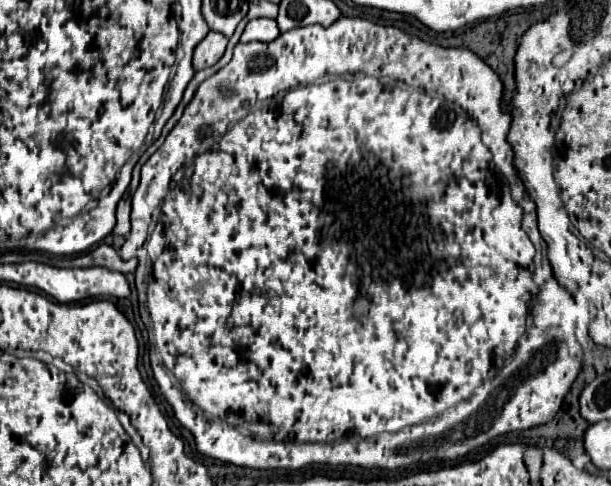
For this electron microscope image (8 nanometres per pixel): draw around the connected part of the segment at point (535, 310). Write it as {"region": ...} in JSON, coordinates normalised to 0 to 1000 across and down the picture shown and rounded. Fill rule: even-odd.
{"region":[[[560,33],[560,37],[556,37],[556,41],[550,41],[550,45],[547,45],[547,49],[543,49],[543,53],[537,53],[537,58],[530,58],[530,53],[501,53],[501,58],[481,58],[481,62],[475,62],[475,66],[465,66],[465,70],[458,70],[458,74],[455,74],[455,78],[452,78],[452,82],[448,82],[448,86],[439,86],[439,91],[435,91],[435,86],[406,86],[406,91],[396,91],[396,86],[390,86],[390,91],[386,91],[386,99],[383,99],[383,115],[380,115],[380,123],[376,123],[376,128],[373,128],[373,132],[370,132],[370,136],[367,136],[367,140],[363,140],[363,144],[360,144],[360,148],[354,148],[354,152],[350,152],[350,156],[344,156],[344,160],[340,160],[340,165],[337,165],[337,169],[331,169],[331,173],[327,173],[327,181],[324,181],[324,185],[321,185],[321,193],[318,193],[318,202],[314,202],[314,210],[311,210],[311,214],[308,214],[308,218],[304,218],[304,226],[301,226],[301,235],[298,235],[298,243],[295,243],[295,251],[291,251],[291,255],[288,255],[288,259],[285,259],[285,267],[282,267],[282,272],[278,272],[278,276],[275,276],[275,284],[272,284],[272,288],[268,288],[268,296],[265,296],[265,300],[262,300],[262,305],[259,305],[259,309],[255,309],[255,313],[252,313],[252,317],[249,317],[249,321],[245,321],[245,329],[242,329],[242,333],[239,333],[239,337],[236,337],[236,342],[232,342],[232,370],[229,370],[229,383],[226,383],[226,391],[223,391],[223,395],[219,395],[219,403],[216,403],[216,473],[213,473],[213,481],[209,481],[209,490],[206,490],[206,498],[203,498],[203,506],[200,506],[200,510],[196,510],[196,527],[200,527],[200,531],[226,531],[226,539],[229,539],[229,543],[226,543],[226,551],[223,551],[223,593],[226,593],[226,617],[229,617],[229,634],[239,634],[239,593],[242,593],[242,638],[245,638],[245,650],[249,650],[249,663],[252,663],[252,679],[255,679],[255,708],[259,708],[259,724],[262,724],[262,733],[265,733],[265,737],[255,737],[255,728],[249,728],[249,737],[245,737],[245,741],[249,741],[249,757],[252,757],[252,778],[255,778],[255,786],[259,786],[259,790],[262,790],[262,802],[265,802],[265,811],[268,811],[268,815],[272,815],[272,823],[275,823],[275,827],[278,827],[278,831],[282,831],[282,840],[285,840],[285,852],[288,852],[288,860],[291,860],[291,864],[295,864],[295,872],[298,872],[298,877],[304,877],[304,881],[308,881],[308,885],[311,885],[311,889],[314,889],[314,893],[318,893],[318,901],[321,901],[321,918],[324,918],[324,926],[327,926],[327,930],[331,930],[331,934],[337,934],[337,938],[344,938],[344,942],[354,942],[354,947],[363,947],[363,951],[376,951],[376,955],[386,955],[386,959],[409,959],[409,963],[429,963],[429,967],[439,967],[439,963],[494,963],[494,959],[501,959],[501,955],[579,955],[579,959],[592,959],[592,963],[635,963],[635,967],[645,967],[645,963],[655,963],[655,959],[668,959],[668,955],[674,955],[674,951],[684,951],[684,947],[707,947],[707,942],[710,942],[710,938],[714,938],[714,942],[720,942],[720,947],[733,947],[733,942],[750,942],[750,938],[759,938],[759,934],[766,934],[766,930],[769,930],[769,926],[776,926],[776,922],[779,922],[779,918],[789,918],[789,914],[792,914],[792,909],[799,909],[799,905],[802,905],[802,901],[809,901],[809,897],[818,897],[818,893],[828,893],[828,889],[841,889],[841,885],[861,885],[861,881],[871,881],[871,877],[884,877],[884,872],[894,872],[894,868],[897,868],[897,864],[903,864],[903,860],[907,860],[907,856],[910,856],[910,848],[913,848],[913,844],[917,844],[917,835],[920,835],[920,823],[923,823],[923,815],[926,815],[926,807],[930,807],[930,802],[933,802],[933,794],[936,794],[936,786],[939,786],[939,778],[943,778],[943,774],[946,774],[946,770],[943,770],[943,757],[946,757],[946,753],[953,753],[953,716],[949,716],[949,708],[946,708],[946,704],[943,704],[943,687],[939,687],[939,667],[943,667],[943,642],[939,642],[939,617],[936,617],[936,609],[933,609],[933,605],[930,605],[930,601],[926,601],[926,597],[923,597],[923,593],[920,593],[920,588],[913,588],[913,580],[910,580],[910,576],[907,576],[907,568],[903,568],[903,556],[900,556],[900,543],[897,543],[897,531],[894,531],[894,498],[890,498],[890,494],[887,494],[887,486],[884,486],[884,481],[881,481],[881,469],[877,469],[877,424],[874,424],[874,416],[871,416],[871,412],[867,412],[867,407],[864,407],[864,403],[861,403],[861,391],[858,391],[858,379],[854,379],[854,374],[851,374],[851,366],[848,366],[848,362],[845,362],[845,350],[841,350],[841,342],[838,342],[838,305],[835,305],[835,296],[831,296],[831,292],[828,292],[828,276],[831,276],[831,263],[835,263],[835,235],[828,235],[828,230],[822,230],[822,226],[818,226],[818,202],[822,202],[822,169],[818,169],[818,160],[815,160],[815,156],[812,156],[812,152],[809,152],[809,148],[805,148],[805,140],[802,140],[802,136],[799,136],[799,132],[792,132],[792,128],[789,128],[789,123],[786,123],[786,119],[782,119],[782,115],[779,115],[779,111],[776,111],[776,107],[773,107],[773,103],[766,103],[766,99],[723,99],[723,95],[714,95],[714,91],[700,91],[700,86],[694,86],[694,82],[687,82],[687,78],[674,78],[674,74],[664,74],[664,70],[661,70],[661,66],[655,66],[655,62],[651,62],[651,58],[638,58],[638,53],[619,53],[619,49],[609,49],[609,45],[606,45],[606,41],[596,41],[596,37],[570,37],[570,33]],[[602,156],[612,156],[612,160],[628,160],[628,165],[632,165],[632,160],[642,160],[642,165],[648,165],[648,169],[655,169],[655,173],[661,173],[661,177],[668,177],[668,181],[645,181],[645,177],[642,177],[642,173],[632,173],[632,169],[628,169],[628,173],[622,173],[622,169],[612,169],[612,165],[606,165],[606,169],[599,169],[599,165],[602,165]],[[691,185],[697,185],[697,189],[714,189],[714,193],[723,193],[723,198],[727,198],[727,202],[730,202],[730,206],[733,206],[733,210],[730,210],[730,206],[723,206],[723,198],[697,198],[697,189],[691,189]],[[412,206],[429,206],[429,214],[422,214],[422,222],[412,222]],[[805,329],[809,329],[809,337],[812,337],[812,346],[815,346],[815,350],[818,350],[818,354],[822,354],[822,358],[825,358],[825,366],[828,366],[828,370],[831,370],[831,379],[835,379],[835,387],[828,387],[828,379],[825,379],[825,370],[822,370],[822,362],[818,362],[818,358],[815,358],[815,366],[812,366],[812,346],[809,346],[809,337],[805,337]],[[288,354],[301,354],[301,362],[295,362],[295,366],[291,366],[291,370],[288,370]],[[262,420],[265,420],[265,449],[262,449],[262,461],[259,461],[259,465],[255,465],[255,473],[252,473],[252,481],[249,481],[249,486],[245,486],[245,494],[242,494],[242,498],[239,498],[239,490],[242,490],[242,465],[245,465],[245,449],[249,449],[249,440],[252,440],[252,432],[259,432],[259,428],[262,428]],[[321,543],[324,543],[324,547],[327,547],[327,543],[331,543],[331,547],[334,547],[334,543],[337,543],[337,556],[324,556],[324,560],[321,560]],[[874,609],[877,609],[877,621],[874,621],[874,626],[877,626],[877,630],[871,630],[871,646],[867,646],[867,671],[864,671],[864,675],[861,675],[861,654],[864,654],[864,630],[867,630],[867,621],[871,621],[871,617],[874,617]],[[318,835],[324,835],[324,840],[327,840],[327,848],[321,848],[321,844],[318,844]]]}

